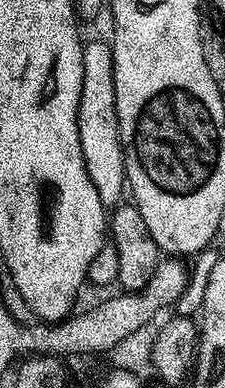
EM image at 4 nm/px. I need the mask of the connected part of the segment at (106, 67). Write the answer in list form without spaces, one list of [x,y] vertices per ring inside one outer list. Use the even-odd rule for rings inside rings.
[[[108,42],[89,43],[83,46],[83,89],[77,110],[79,145],[83,149],[83,161],[91,177],[91,185],[99,193],[99,201],[113,199],[122,202],[127,191],[125,182],[125,154],[121,148],[121,134],[115,109],[115,65],[113,48]]]

